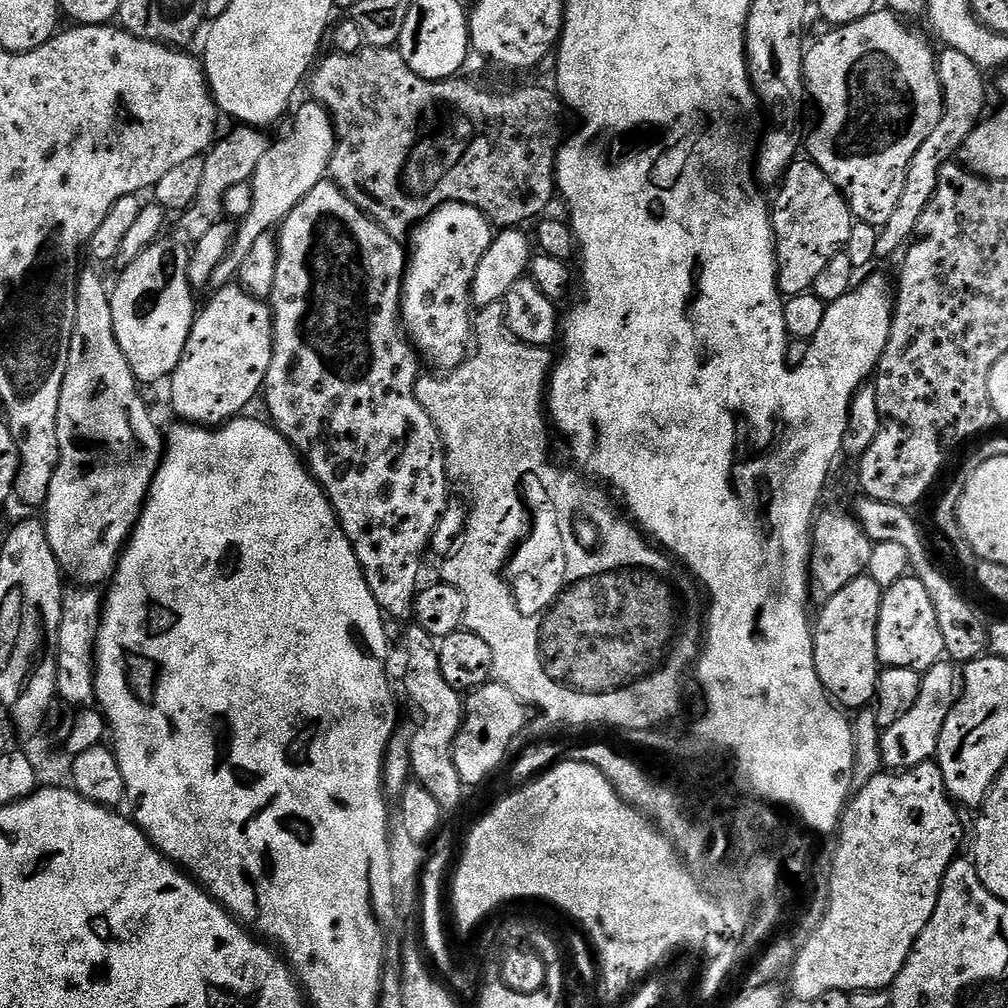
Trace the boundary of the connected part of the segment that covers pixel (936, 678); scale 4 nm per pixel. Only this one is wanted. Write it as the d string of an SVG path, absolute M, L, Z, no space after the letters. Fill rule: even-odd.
M947 659L939 660L920 678L918 702L914 702L907 714L902 714L894 726L883 729L880 733L880 763L888 770L903 770L919 764L929 763L935 757L938 738L950 710L954 710L956 697L962 687L962 672L955 663Z

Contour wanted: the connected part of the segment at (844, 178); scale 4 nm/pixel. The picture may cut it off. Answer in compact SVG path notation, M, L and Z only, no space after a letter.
M877 10L853 24L833 27L828 30L832 32L826 33L813 48L811 45L804 53L806 92L811 103L813 100L816 103L817 110L820 111L820 121L817 122L812 137L809 140L807 137L806 140L807 155L828 175L830 182L834 182L834 186L838 186L838 190L844 193L853 217L861 224L872 224L878 230L883 228L886 222L890 222L894 210L898 210L898 198L902 198L902 190L906 186L906 174L910 162L914 158L914 154L918 154L922 142L926 142L926 138L930 138L930 134L934 134L934 126L938 126L938 122L942 122L942 114L944 113L944 95L942 94L942 86L936 69L937 49L932 49L931 42L922 33L911 32L904 24L907 23L895 12Z

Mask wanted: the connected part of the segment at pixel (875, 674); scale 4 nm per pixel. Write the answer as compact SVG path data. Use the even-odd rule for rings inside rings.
M865 574L854 578L850 586L842 586L842 590L838 590L838 594L834 594L834 598L830 598L830 602L826 602L819 609L820 617L817 620L815 617L812 641L814 642L814 662L818 670L818 678L829 696L841 709L867 709L876 699L876 687L882 667L876 649L876 635L878 634L878 614L883 597L884 594L878 582L874 582L874 578Z

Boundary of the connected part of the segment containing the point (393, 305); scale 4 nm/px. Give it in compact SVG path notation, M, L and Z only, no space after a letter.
M325 178L321 184L314 186L314 190L310 190L310 194L306 194L306 198L302 198L302 202L298 202L298 206L294 206L294 210L290 210L290 214L284 220L283 224L279 225L278 228L278 239L280 242L280 269L278 270L278 275L274 277L274 290L270 297L270 307L272 309L272 321L274 322L274 342L272 343L272 357L270 358L270 370L266 374L264 379L264 386L262 389L262 400L268 403L268 412L272 417L270 417L271 423L281 434L287 438L293 446L295 446L296 451L300 453L305 464L308 465L309 472L312 473L312 477L317 480L317 482L323 486L325 494L328 496L328 501L332 504L333 510L336 515L340 518L340 525L342 530L346 534L346 538L350 543L352 543L352 549L354 554L358 558L358 562L362 566L364 571L364 577L366 578L366 586L370 586L370 594L374 594L374 602L378 602L381 613L385 617L391 618L393 616L396 620L404 620L413 615L414 612L414 601L417 599L416 596L416 579L420 576L420 563L424 560L424 551L427 553L429 551L432 535L434 530L438 526L438 522L442 518L444 511L448 509L450 503L450 497L448 497L448 484L450 485L450 473L448 470L448 464L444 461L444 443L440 441L440 431L434 426L434 422L430 418L430 414L426 414L426 410L418 402L416 397L416 381L420 379L422 375L422 369L420 369L420 364L422 365L422 357L415 348L412 347L411 340L408 339L407 331L402 323L402 317L400 315L400 297L404 290L404 270L406 267L406 248L404 248L397 237L391 236L388 231L378 223L377 220L373 220L367 212L357 206L355 202L352 201L338 185L333 184L331 179Z

